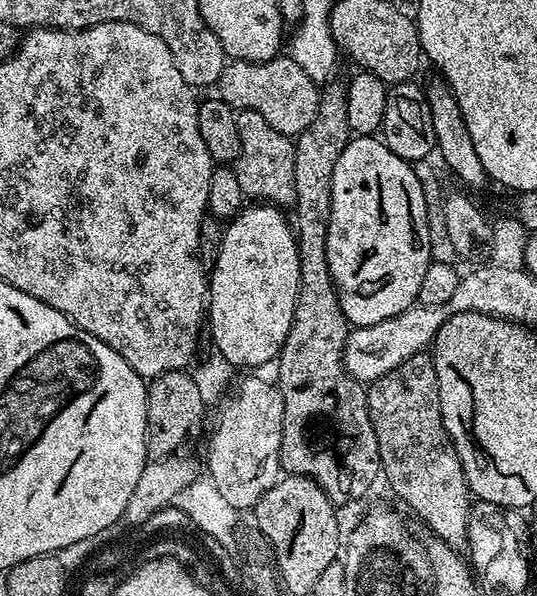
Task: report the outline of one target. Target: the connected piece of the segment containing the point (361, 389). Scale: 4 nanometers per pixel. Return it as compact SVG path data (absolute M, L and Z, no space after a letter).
M322 90L321 104L315 113L315 121L311 121L311 125L307 125L307 129L303 129L303 133L295 139L295 197L297 198L295 234L299 253L299 289L291 329L287 333L285 344L281 346L279 362L276 364L277 379L275 378L276 386L285 399L283 401L283 433L281 434L281 466L288 474L305 475L315 480L337 505L367 494L369 486L376 481L377 475L379 479L382 474L379 445L370 423L366 388L350 377L343 361L345 342L349 336L351 324L345 319L333 278L327 269L325 245L331 217L331 181L335 161L339 161L339 153L343 153L350 138L345 91Z

